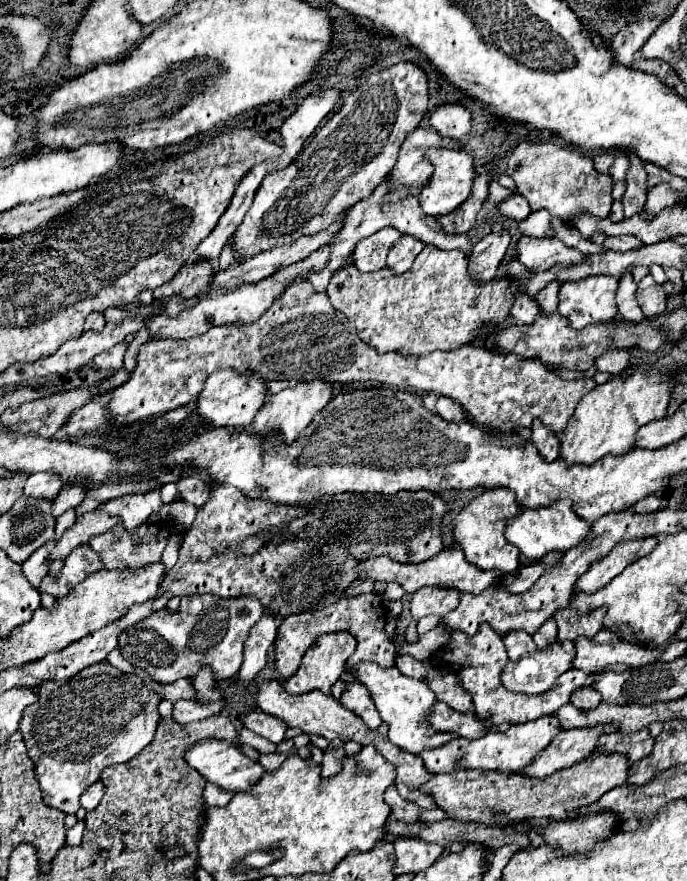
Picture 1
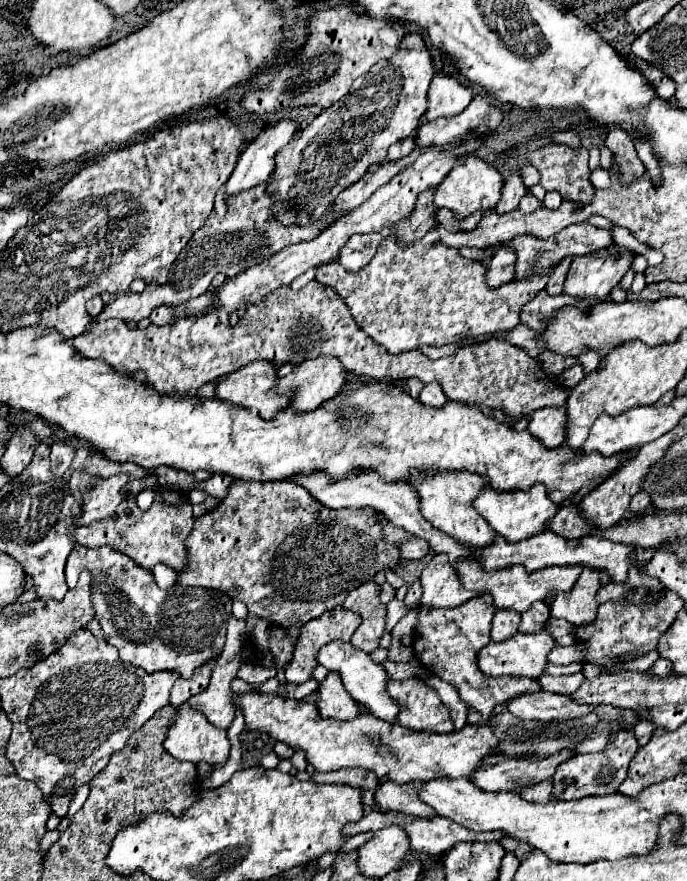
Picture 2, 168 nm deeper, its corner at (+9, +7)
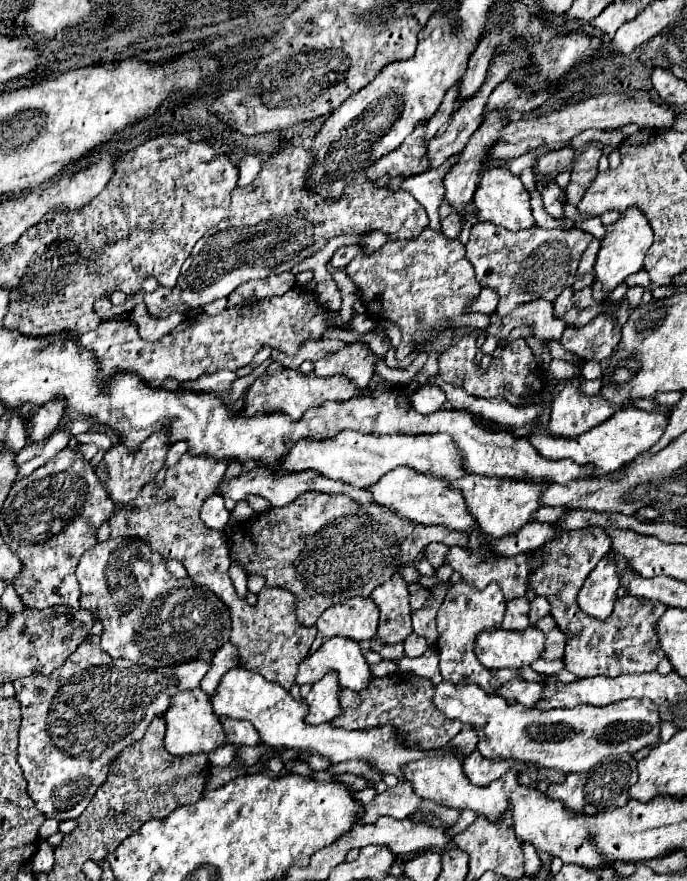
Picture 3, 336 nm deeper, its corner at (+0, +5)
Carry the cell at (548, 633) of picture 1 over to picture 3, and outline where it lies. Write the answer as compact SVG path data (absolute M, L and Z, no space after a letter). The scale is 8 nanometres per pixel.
M536 596L532 602L530 602L530 624L536 624L538 618L546 616L550 612L550 604L544 596Z

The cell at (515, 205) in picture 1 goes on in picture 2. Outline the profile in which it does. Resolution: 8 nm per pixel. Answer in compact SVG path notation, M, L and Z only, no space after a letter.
M525 194L523 198L521 198L521 204L519 204L519 210L523 212L523 214L531 214L531 212L535 212L537 208L539 208L539 200L533 196L533 194Z

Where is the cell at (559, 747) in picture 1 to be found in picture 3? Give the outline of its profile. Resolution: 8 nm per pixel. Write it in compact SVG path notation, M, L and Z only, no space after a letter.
M474 750L472 754L468 754L462 760L462 770L474 786L488 786L490 782L504 776L508 770L518 770L520 772L520 768L522 768L522 764L518 764L518 762L484 758L478 750Z

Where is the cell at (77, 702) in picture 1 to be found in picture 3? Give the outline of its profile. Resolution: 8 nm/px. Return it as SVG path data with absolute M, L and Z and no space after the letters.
M86 638L74 654L70 654L70 658L58 668L54 670L50 676L44 676L44 674L32 674L28 678L22 678L18 682L14 682L14 688L16 688L16 698L20 700L22 704L22 726L20 726L20 746L18 746L18 764L22 766L24 770L24 778L28 780L28 794L30 798L36 802L36 808L46 816L46 818L54 818L54 820L76 820L84 810L86 806L90 804L94 792L106 782L106 776L108 776L108 768L110 764L114 762L114 758L130 744L138 742L148 724L156 718L156 716L162 716L170 704L170 696L176 694L178 690L192 690L192 688L198 688L202 678L206 676L206 672L210 670L212 662L206 662L206 660L190 660L190 662L182 662L182 664L176 664L176 666L168 666L168 668L148 668L148 666L138 666L138 664L132 664L130 660L114 660L110 658L98 644L96 638Z

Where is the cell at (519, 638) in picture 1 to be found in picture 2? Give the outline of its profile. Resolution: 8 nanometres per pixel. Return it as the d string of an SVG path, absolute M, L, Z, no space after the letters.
M497 610L493 618L493 628L491 628L491 640L493 642L503 642L519 632L521 624L521 614L513 610Z

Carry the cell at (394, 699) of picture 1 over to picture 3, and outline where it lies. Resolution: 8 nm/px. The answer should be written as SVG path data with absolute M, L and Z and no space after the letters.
M334 636L324 642L314 654L306 656L298 666L296 684L314 684L326 672L334 670L338 674L338 682L342 688L362 690L370 684L370 666L362 656L358 642Z

